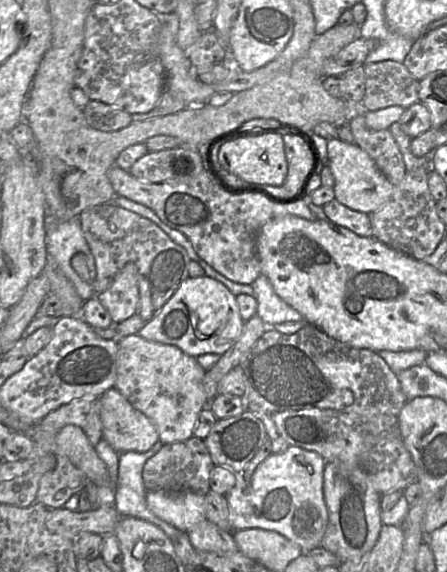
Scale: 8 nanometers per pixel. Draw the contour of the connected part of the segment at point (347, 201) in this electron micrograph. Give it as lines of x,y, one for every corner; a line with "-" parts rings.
338,138
327,143
327,164
334,176
335,198
350,209
374,213
391,198
394,185
377,167
373,159
356,143
346,143

